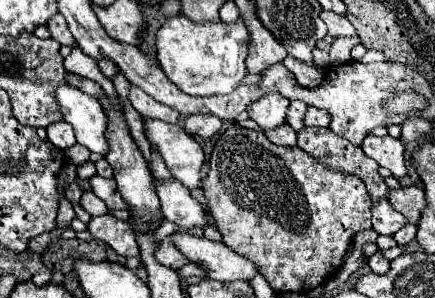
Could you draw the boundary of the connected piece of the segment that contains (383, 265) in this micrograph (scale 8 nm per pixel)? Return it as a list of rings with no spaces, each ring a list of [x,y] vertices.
[[[380,251],[374,253],[374,255],[368,259],[367,263],[372,272],[378,275],[388,273],[388,269],[390,269],[390,263],[388,263],[388,261],[382,257],[382,253],[380,253]]]

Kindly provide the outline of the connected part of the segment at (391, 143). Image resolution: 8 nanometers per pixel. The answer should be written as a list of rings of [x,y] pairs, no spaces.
[[[390,135],[386,137],[366,137],[362,141],[362,151],[372,157],[380,167],[386,167],[392,171],[396,179],[406,175],[406,165],[404,165],[404,143],[400,139],[394,139]]]

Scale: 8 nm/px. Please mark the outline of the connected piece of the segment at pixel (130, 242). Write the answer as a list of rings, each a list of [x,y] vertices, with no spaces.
[[[104,213],[100,217],[92,217],[88,221],[88,231],[94,239],[110,245],[118,255],[124,257],[140,257],[140,247],[134,237],[134,229],[130,223],[116,219],[112,213]]]

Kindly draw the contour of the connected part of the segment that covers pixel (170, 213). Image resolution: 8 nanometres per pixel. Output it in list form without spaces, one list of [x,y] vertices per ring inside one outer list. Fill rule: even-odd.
[[[176,179],[154,181],[156,195],[162,205],[162,215],[168,221],[178,223],[182,231],[190,231],[194,225],[204,227],[208,223],[202,205],[192,199],[190,191]]]

